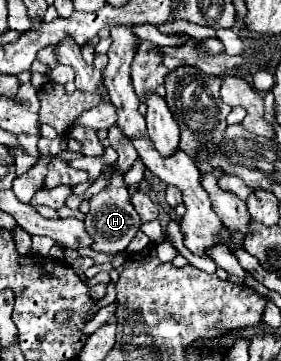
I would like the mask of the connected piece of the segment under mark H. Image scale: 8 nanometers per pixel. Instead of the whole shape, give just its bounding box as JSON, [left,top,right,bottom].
[85,175,141,253]

